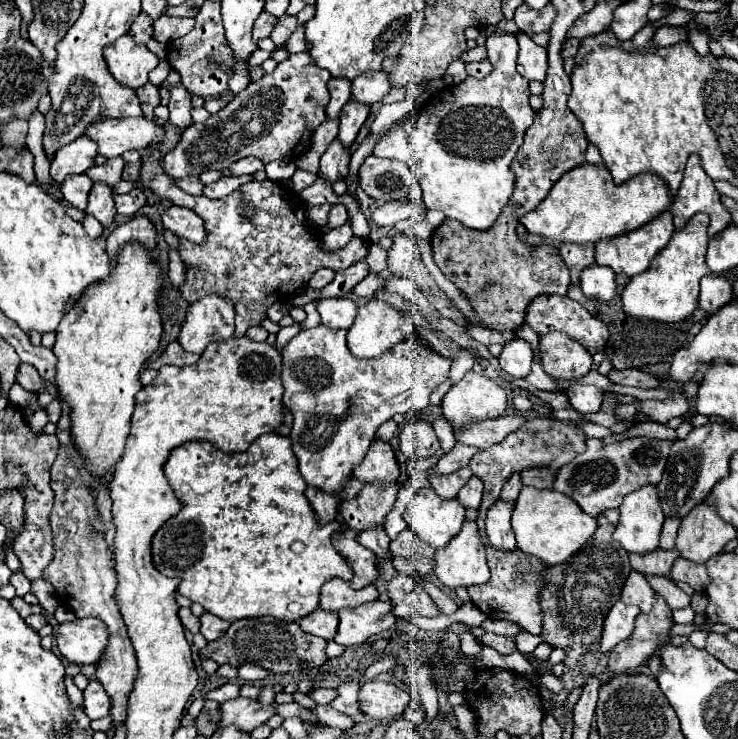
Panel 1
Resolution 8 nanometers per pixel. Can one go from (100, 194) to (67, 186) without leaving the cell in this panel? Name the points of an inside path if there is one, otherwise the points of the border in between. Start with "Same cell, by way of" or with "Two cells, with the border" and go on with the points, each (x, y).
Two cells, with the border (85, 211), (88, 205), (88, 194), (90, 193), (90, 190), (92, 189), (92, 186), (95, 183)

